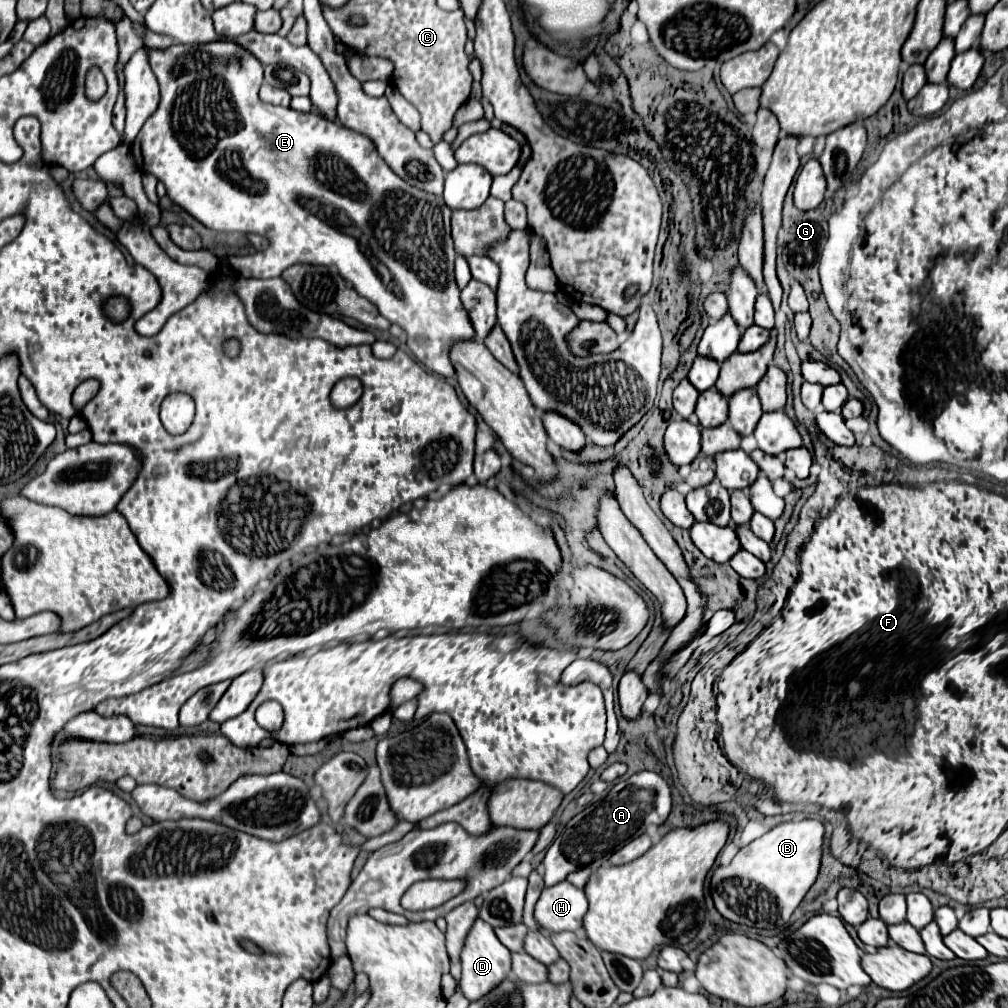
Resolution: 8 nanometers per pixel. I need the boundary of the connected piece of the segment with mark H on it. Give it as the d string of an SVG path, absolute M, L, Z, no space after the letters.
M562 881L554 887L546 887L536 903L536 911L534 911L534 919L536 923L546 929L546 931L582 931L582 919L588 911L588 899L586 893L578 887L574 887L568 881Z

